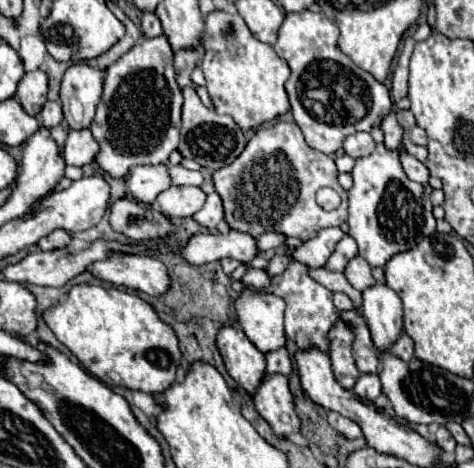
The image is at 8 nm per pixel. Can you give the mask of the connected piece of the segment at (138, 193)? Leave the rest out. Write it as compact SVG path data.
M156 164L156 166L132 166L126 184L130 194L138 202L152 204L160 192L164 192L170 186L170 174L166 164Z

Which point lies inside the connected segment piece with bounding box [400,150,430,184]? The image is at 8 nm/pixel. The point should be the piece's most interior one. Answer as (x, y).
(415, 170)

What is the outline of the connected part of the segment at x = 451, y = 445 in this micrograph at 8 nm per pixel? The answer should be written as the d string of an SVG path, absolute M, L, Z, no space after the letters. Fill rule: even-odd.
M440 426L438 430L436 430L436 446L438 448L442 448L442 450L446 450L446 452L454 452L454 448L456 448L456 442L454 442L454 438L450 436L450 432L444 428L444 426Z

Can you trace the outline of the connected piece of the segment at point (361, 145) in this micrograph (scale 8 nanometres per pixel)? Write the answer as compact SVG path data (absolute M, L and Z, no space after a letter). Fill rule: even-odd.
M356 132L344 140L344 150L352 158L368 156L374 150L374 146L376 146L376 142L372 140L372 136L368 132Z

